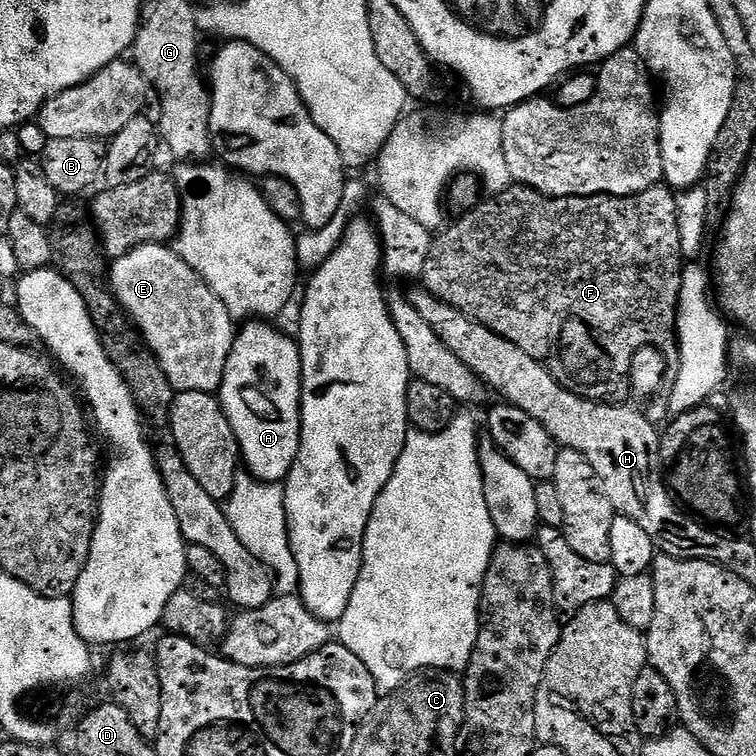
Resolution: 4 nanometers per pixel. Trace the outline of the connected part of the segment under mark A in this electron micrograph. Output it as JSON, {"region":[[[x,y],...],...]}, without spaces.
{"region":[[[248,322],[236,333],[230,358],[226,362],[224,380],[220,383],[218,399],[224,407],[226,418],[234,430],[240,447],[242,464],[256,480],[265,484],[280,484],[288,479],[300,449],[300,346],[284,332],[279,332],[268,322]]]}

